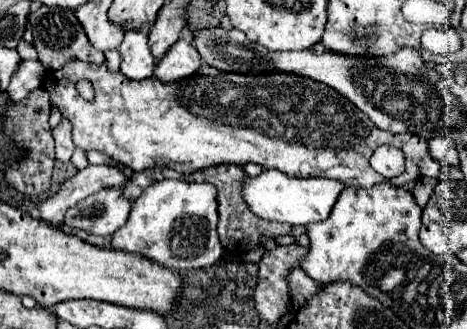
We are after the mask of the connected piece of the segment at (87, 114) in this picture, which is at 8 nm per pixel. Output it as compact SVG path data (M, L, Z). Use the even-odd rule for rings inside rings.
M70 62L68 66L64 66L62 70L56 70L56 72L48 72L44 76L44 84L42 84L48 92L50 92L50 100L54 106L58 106L58 110L72 122L74 130L72 130L72 136L74 136L74 144L82 150L100 150L108 156L112 156L114 160L118 162L124 162L126 166L130 166L132 170L148 170L148 168L172 168L180 174L192 174L196 170L204 170L204 168L210 168L210 166L220 166L220 164L260 164L264 168L278 168L280 172L288 174L288 176L324 176L324 178L336 178L336 180L342 180L346 182L348 186L358 186L358 188L370 188L374 184L380 184L384 182L384 176L376 174L370 166L370 156L372 152L382 146L382 144L388 144L388 146L394 146L394 148L400 148L406 156L406 170L402 172L400 178L392 178L390 184L392 186L398 186L398 188L408 188L410 184L414 184L418 178L420 178L420 166L418 162L424 160L424 158L430 158L430 150L428 150L428 142L420 136L412 136L412 134L390 134L390 132L384 132L384 130L378 130L372 126L372 122L368 120L368 116L364 112L360 112L350 100L346 100L344 96L340 96L336 90L332 90L330 86L324 86L320 82L314 82L310 78L300 78L300 76L294 76L294 74L268 74L268 76L248 76L248 74L234 74L234 72L222 72L222 70L216 70L208 64L202 64L202 68L176 82L176 84L162 84L160 80L156 80L156 76L152 78L144 78L144 80L128 80L124 74L120 72L108 72L104 64L96 66L96 64L84 64L84 62ZM82 78L88 78L96 90L96 98L94 102L86 102L78 90L76 90L76 82L82 80Z

